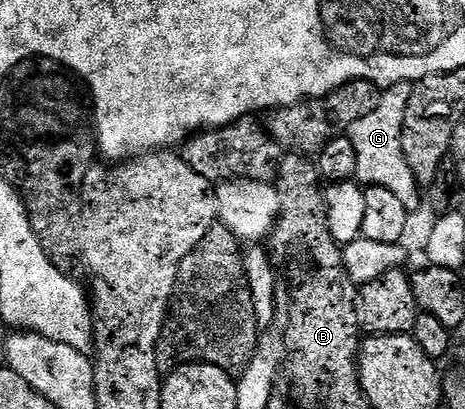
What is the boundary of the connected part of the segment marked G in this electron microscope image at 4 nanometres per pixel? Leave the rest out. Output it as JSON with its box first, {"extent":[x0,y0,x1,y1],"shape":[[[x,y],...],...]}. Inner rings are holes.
{"extent":[347,83,422,209],"shape":[[[396,83],[381,94],[378,105],[362,121],[354,121],[347,131],[350,142],[354,145],[354,153],[358,153],[355,182],[364,187],[381,187],[390,189],[390,193],[402,201],[402,205],[413,209],[422,202],[422,191],[416,178],[410,173],[410,165],[406,165],[406,157],[402,149],[402,125],[406,105],[410,101],[412,83]]]}

